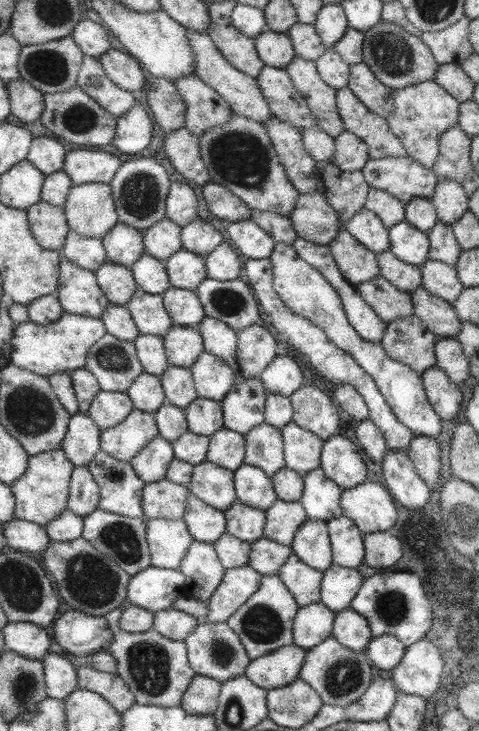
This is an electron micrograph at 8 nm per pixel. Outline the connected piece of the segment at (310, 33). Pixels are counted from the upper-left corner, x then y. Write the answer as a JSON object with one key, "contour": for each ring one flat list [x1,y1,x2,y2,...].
{"contour":[[297,22,287,33,292,38,296,54,299,57,316,61,327,50,326,43,323,42,313,24]]}

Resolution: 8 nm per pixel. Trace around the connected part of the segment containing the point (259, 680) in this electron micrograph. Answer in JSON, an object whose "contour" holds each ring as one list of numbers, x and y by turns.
{"contour":[[295,643,282,646,273,653,253,660,247,668,246,676,257,686,265,687,268,692,291,685,300,678,307,651]]}

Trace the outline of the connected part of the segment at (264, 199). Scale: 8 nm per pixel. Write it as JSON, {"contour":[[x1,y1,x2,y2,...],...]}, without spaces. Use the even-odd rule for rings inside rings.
{"contour":[[234,113,231,122,216,126,200,137,200,146,212,182,231,190,251,210,287,216,295,211,300,193,287,177,286,166,283,166,264,123]]}

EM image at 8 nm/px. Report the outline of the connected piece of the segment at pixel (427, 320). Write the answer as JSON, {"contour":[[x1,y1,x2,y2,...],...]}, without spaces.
{"contour":[[423,286,411,293,411,296,414,298,415,315,426,324,427,329,439,337,457,338,462,329,462,322,454,303,431,294,431,291]]}

